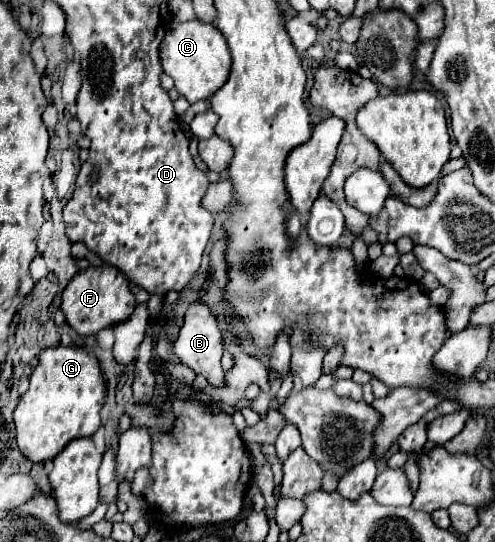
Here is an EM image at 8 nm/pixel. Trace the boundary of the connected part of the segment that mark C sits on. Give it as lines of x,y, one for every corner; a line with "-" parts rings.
199,18
173,26
159,46
159,56
165,74
175,80
177,92
191,104
213,96
225,84
231,70
231,50
225,36
213,24
201,22

